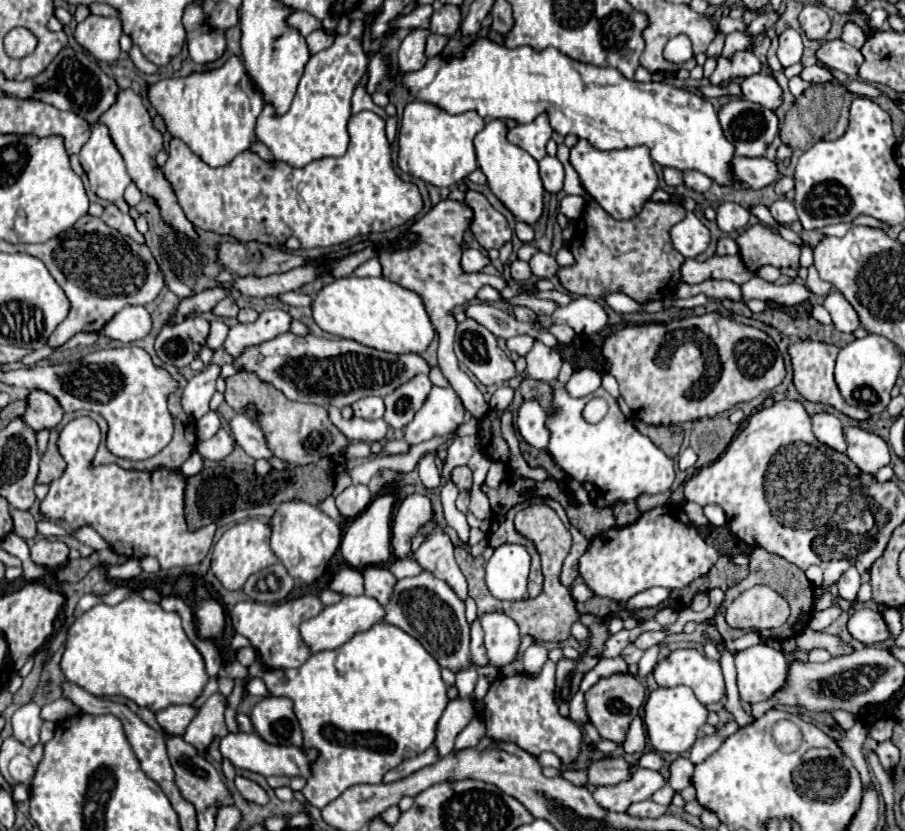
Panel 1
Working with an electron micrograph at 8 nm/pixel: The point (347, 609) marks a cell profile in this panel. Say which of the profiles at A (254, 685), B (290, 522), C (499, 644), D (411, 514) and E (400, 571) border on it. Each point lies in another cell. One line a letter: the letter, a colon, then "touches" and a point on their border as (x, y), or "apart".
A: apart
B: apart
C: apart
D: apart
E: apart

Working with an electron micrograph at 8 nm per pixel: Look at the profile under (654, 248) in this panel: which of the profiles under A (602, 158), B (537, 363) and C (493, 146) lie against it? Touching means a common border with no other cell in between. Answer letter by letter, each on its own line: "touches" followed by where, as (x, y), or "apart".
A: touches (614, 217)
B: apart
C: apart

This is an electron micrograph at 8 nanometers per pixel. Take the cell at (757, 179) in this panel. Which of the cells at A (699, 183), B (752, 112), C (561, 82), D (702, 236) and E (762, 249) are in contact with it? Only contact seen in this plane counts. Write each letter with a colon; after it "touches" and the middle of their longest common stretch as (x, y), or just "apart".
A: apart
B: touches (749, 157)
C: touches (730, 171)
D: apart
E: apart

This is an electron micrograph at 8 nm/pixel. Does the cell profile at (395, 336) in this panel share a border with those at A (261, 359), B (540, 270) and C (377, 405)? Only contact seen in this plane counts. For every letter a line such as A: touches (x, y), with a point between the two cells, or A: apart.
A: touches (378, 349)
B: apart
C: apart

